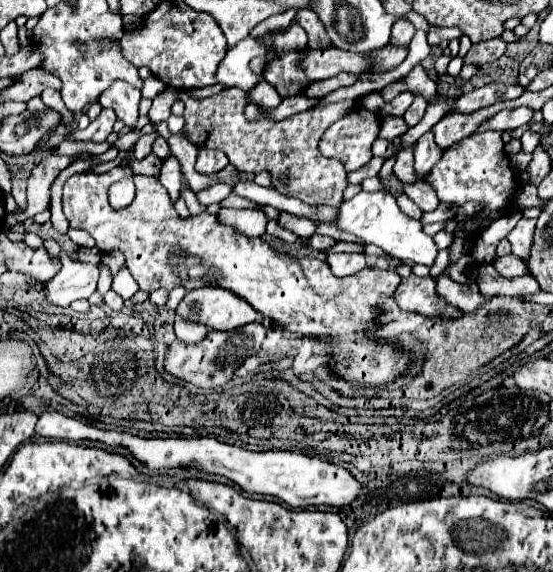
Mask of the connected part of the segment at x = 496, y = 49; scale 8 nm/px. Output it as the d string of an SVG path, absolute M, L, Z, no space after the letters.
M502 38L484 40L484 42L478 42L478 44L472 44L470 52L464 56L464 64L476 64L476 66L492 64L504 52L506 52L506 42Z

